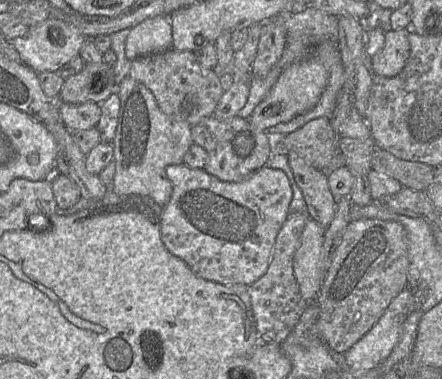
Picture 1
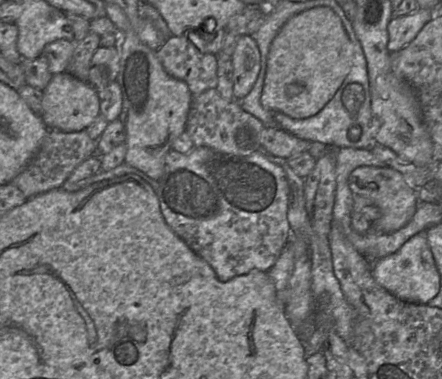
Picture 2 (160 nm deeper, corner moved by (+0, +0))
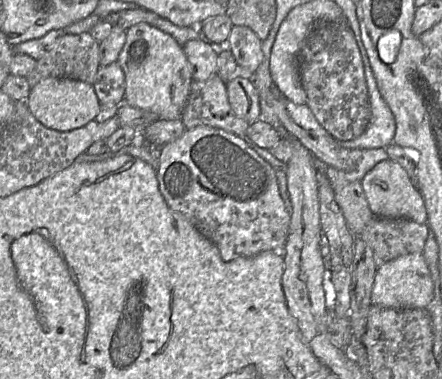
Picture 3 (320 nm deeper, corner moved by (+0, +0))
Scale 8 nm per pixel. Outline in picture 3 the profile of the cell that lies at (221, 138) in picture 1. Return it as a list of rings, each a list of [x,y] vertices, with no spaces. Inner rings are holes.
[[[214,74],[205,81],[192,80],[180,120],[185,129],[205,125],[246,136],[249,122],[237,117],[229,104],[226,83]]]

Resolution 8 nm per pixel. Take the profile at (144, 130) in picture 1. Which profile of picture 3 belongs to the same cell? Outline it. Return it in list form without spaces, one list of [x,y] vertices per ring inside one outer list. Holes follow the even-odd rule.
[[[138,23],[126,30],[126,40],[117,60],[125,76],[124,103],[130,107],[156,113],[159,120],[176,120],[181,117],[192,82],[191,66],[182,46],[169,34],[147,23]]]

